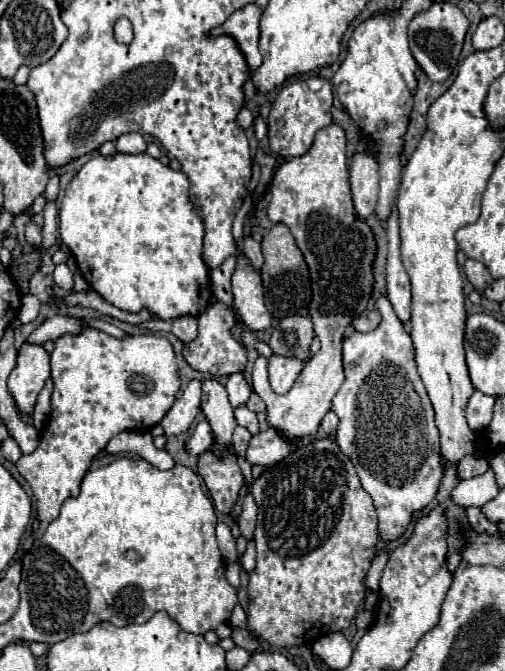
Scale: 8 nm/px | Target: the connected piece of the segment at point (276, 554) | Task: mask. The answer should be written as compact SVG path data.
M331 439L301 443L283 461L265 469L251 491L259 507L255 527L257 565L251 571L247 611L251 637L277 647L289 647L311 645L325 633L347 629L357 605L367 593L363 579L377 547L377 513L373 499L361 487L351 459L343 455Z

